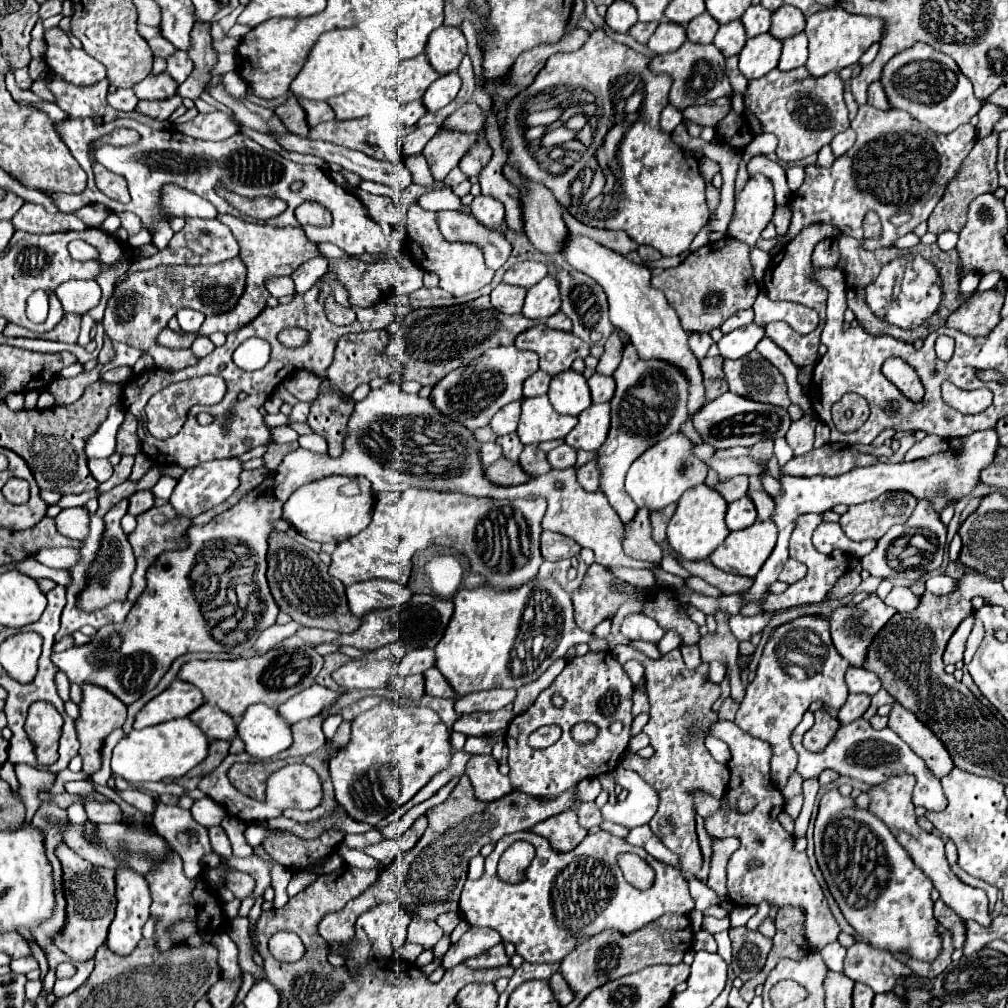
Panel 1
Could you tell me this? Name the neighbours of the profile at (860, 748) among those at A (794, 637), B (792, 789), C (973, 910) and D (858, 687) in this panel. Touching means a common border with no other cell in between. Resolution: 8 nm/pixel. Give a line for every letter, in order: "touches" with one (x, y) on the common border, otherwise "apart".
A: touches (791, 742)
B: touches (799, 773)
C: touches (900, 775)
D: apart

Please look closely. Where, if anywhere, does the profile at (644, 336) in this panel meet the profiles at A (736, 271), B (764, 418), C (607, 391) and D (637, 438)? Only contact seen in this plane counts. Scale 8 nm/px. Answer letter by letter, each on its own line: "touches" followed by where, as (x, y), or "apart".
A: touches (668, 304)
B: touches (699, 410)
C: apart
D: touches (668, 364)

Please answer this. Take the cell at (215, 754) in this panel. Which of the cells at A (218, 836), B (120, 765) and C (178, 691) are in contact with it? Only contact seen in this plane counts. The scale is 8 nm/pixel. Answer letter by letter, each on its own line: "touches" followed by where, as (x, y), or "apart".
A: apart
B: touches (200, 761)
C: apart

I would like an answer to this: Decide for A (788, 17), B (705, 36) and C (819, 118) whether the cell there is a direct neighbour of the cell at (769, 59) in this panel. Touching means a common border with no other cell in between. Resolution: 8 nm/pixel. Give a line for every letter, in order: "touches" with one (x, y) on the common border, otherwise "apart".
A: touches (775, 37)
B: apart
C: touches (764, 75)

